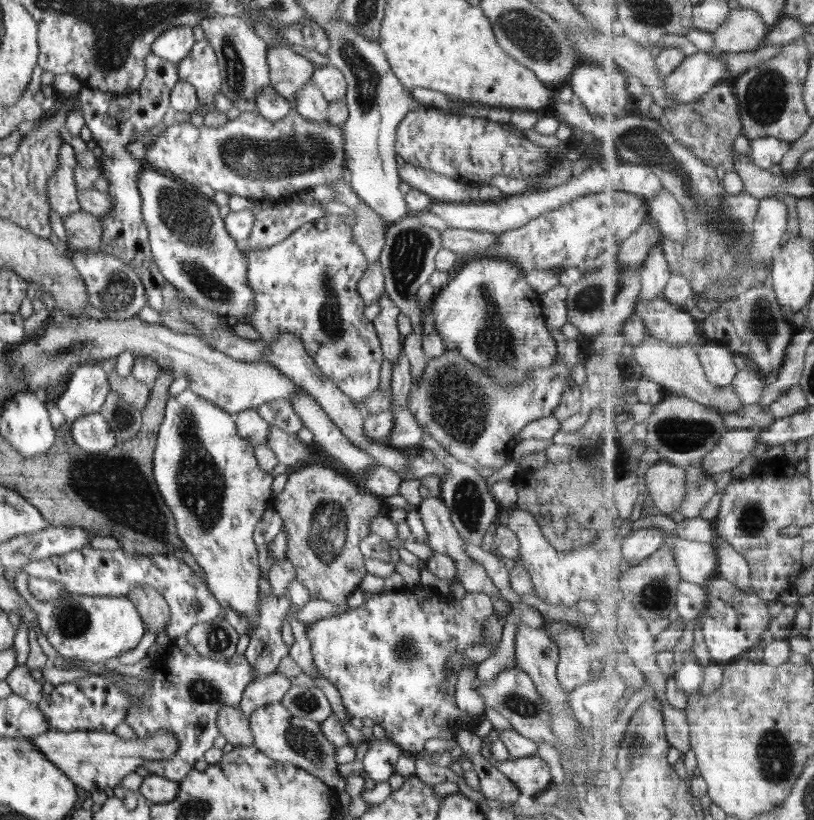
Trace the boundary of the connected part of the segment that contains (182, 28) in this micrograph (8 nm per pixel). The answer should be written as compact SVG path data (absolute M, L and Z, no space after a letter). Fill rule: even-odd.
M176 25L158 36L152 43L151 50L156 56L175 63L188 56L195 42L190 25Z

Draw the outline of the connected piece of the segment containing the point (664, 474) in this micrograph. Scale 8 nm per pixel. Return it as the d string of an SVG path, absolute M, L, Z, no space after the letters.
M661 460L647 469L645 485L657 503L660 513L680 518L682 503L688 494L688 471L668 460Z

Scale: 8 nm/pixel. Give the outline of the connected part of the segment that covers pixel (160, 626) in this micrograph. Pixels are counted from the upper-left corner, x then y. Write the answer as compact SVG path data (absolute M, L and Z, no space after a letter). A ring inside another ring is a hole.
M135 587L130 590L127 598L136 606L146 631L154 633L167 632L170 621L169 605L162 594L152 587Z

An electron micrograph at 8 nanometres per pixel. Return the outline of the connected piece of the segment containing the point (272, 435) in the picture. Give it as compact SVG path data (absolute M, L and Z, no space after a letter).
M270 424L267 446L276 454L279 464L297 469L310 461L318 460L318 455L312 455L307 444L298 439L297 435L282 430L280 427Z

